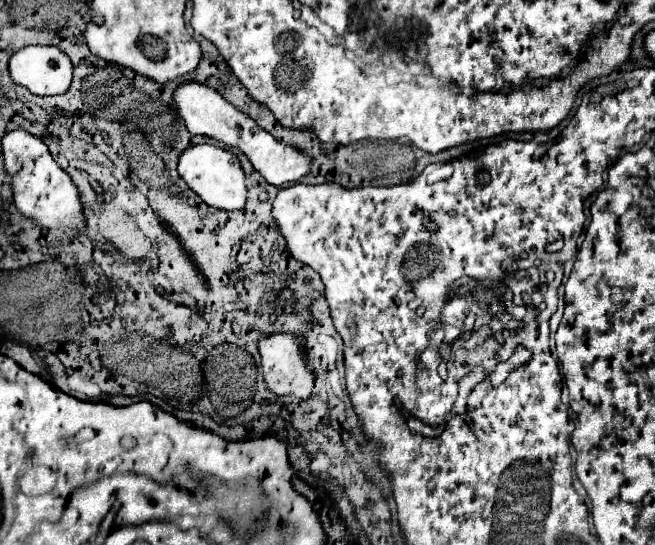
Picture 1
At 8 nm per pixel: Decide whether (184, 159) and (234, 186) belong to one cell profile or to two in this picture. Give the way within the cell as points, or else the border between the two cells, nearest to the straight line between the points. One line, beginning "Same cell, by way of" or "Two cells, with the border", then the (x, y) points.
Same cell, by way of (209, 169)

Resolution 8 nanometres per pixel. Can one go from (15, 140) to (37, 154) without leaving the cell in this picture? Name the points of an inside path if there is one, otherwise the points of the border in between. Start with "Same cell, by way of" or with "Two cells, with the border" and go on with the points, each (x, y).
Same cell, by way of (32, 144)

